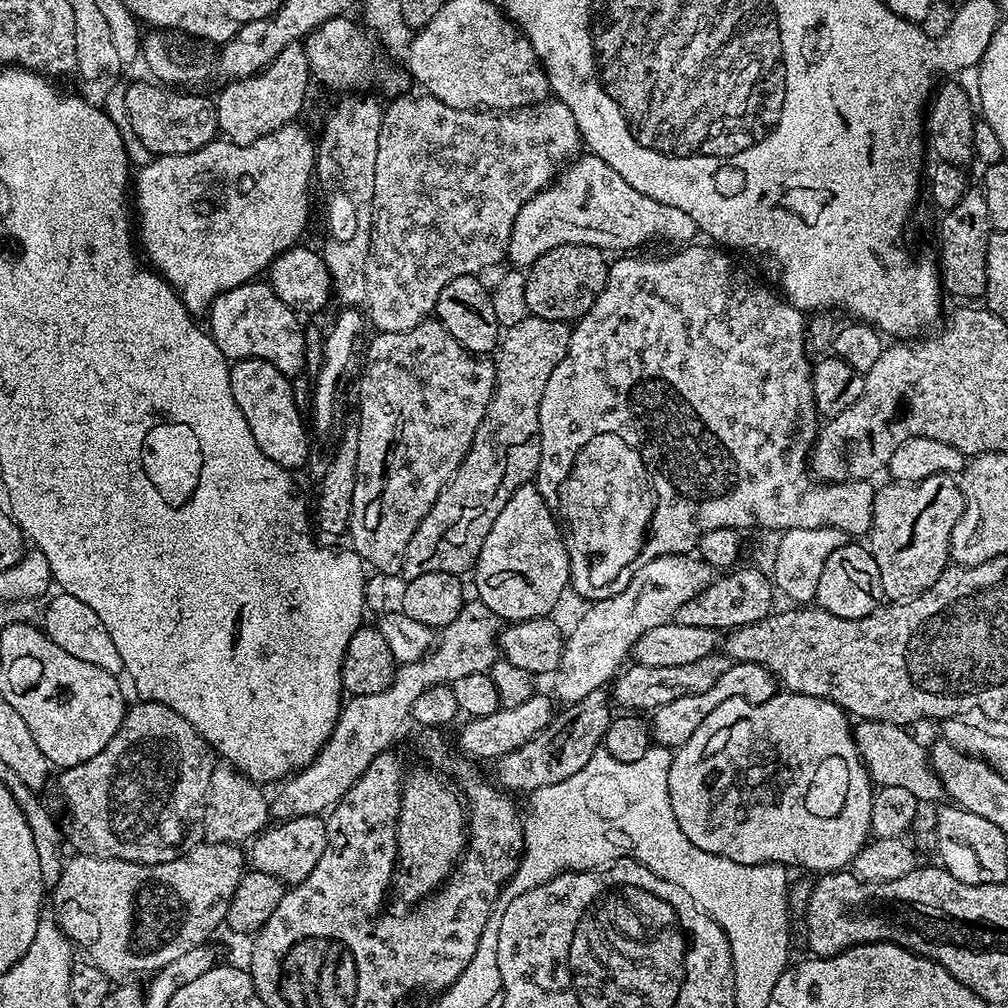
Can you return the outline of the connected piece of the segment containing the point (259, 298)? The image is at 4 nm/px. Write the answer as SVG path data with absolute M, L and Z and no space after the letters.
M249 282L215 296L206 319L213 342L229 362L265 360L289 378L299 377L304 372L306 342L305 329L300 328L301 317L290 306L286 306L278 294L274 294L271 284Z

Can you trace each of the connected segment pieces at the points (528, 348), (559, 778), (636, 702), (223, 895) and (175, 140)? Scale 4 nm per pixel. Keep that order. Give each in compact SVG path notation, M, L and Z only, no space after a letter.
M524 314L517 324L512 324L509 328L507 325L494 356L496 389L492 392L488 409L474 434L474 442L466 458L460 463L448 485L440 491L426 518L422 518L418 530L414 530L410 546L406 546L406 554L402 561L402 576L405 581L418 578L418 574L464 574L467 568L469 571L482 550L482 542L486 542L486 534L490 534L490 526L494 526L494 518L498 518L502 506L510 502L510 494L514 494L514 490L518 490L535 477L540 461L542 394L546 390L546 382L550 382L550 374L554 374L554 366L562 362L570 346L571 337L572 328L567 323L550 321L531 314Z
M603 687L586 694L579 702L567 705L551 724L544 727L538 735L524 743L518 750L500 757L495 763L495 781L499 787L510 792L518 790L523 794L530 794L534 789L543 786L554 786L555 783L564 782L571 775L578 773L596 751L599 751L609 722L612 719L610 713L610 694Z
M719 651L711 652L706 658L698 658L698 662L689 662L686 666L642 666L633 663L632 668L625 667L615 677L610 692L615 703L620 703L624 710L631 710L636 714L651 714L656 709L666 706L666 702L674 702L677 698L689 696L690 694L706 694L730 670L733 661Z
M201 842L196 844L184 855L174 858L170 862L162 862L161 864L139 864L138 862L126 862L125 860L103 860L97 856L85 856L83 854L72 854L65 859L64 869L58 878L58 882L51 885L50 888L50 904L52 900L51 911L54 913L54 919L59 928L61 928L72 941L77 949L84 948L83 955L91 960L93 964L97 964L100 969L106 973L113 981L120 982L125 978L140 978L143 972L153 974L168 963L179 958L188 950L203 945L208 935L215 930L216 927L225 923L225 917L228 914L228 907L231 899L234 898L235 891L238 890L239 882L243 878L246 871L246 856L240 853L241 849L235 844L210 844Z
M140 80L135 84L135 82L129 83L128 89L126 90L126 110L129 112L129 122L130 126L133 127L134 134L138 136L139 141L142 145L146 146L147 150L155 154L156 156L185 156L191 152L197 152L202 146L209 144L211 140L217 139L218 136L218 118L216 117L216 102L215 99L209 98L208 100L204 96L191 96L191 91L188 90L173 90L168 86L161 86L159 83L151 82L152 84L147 84L146 81Z

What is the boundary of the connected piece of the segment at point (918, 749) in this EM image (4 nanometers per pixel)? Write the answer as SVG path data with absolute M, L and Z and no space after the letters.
M861 720L855 725L856 749L864 763L864 769L868 771L868 779L873 785L882 788L902 786L902 790L910 790L910 794L914 794L917 802L943 801L944 787L936 771L932 769L929 749L923 748L908 732L907 727L881 720Z

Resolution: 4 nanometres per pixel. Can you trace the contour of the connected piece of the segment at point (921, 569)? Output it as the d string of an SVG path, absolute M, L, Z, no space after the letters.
M952 474L931 476L919 480L917 484L888 482L885 488L876 488L872 507L872 529L869 530L866 540L874 562L878 562L878 574L882 574L882 590L889 601L911 600L913 596L921 596L927 588L934 586L934 582L938 582L945 568L949 567L950 538L963 509L964 495L957 477Z

